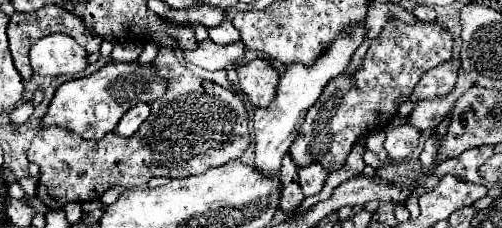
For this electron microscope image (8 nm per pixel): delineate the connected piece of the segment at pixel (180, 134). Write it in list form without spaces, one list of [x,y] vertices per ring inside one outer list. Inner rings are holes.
[[[161,48],[153,66],[159,66],[157,76],[165,82],[165,94],[151,102],[151,114],[141,124],[141,130],[133,134],[133,138],[121,138],[117,132],[111,132],[103,140],[97,140],[95,144],[83,144],[81,136],[71,134],[59,126],[41,128],[39,134],[33,138],[27,158],[29,162],[35,162],[41,168],[41,178],[37,184],[37,198],[47,208],[57,210],[57,208],[67,206],[69,202],[83,204],[89,200],[99,200],[103,192],[115,184],[123,188],[135,188],[135,186],[145,186],[155,176],[187,178],[191,174],[201,174],[205,170],[211,170],[211,168],[217,168],[231,160],[241,158],[243,152],[249,148],[247,110],[235,92],[191,74],[185,66],[179,64],[171,48]],[[169,64],[175,66],[173,76],[167,76],[165,72],[165,66]]]

